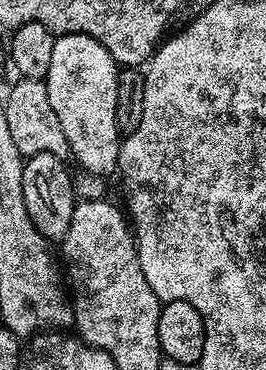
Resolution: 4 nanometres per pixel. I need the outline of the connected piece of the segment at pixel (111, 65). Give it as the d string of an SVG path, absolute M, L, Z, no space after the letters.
M63 33L54 39L54 60L62 65L62 81L74 85L74 105L78 113L59 112L60 131L68 139L70 157L81 172L103 179L118 169L123 138L116 123L116 87L120 66L96 39L83 33Z

